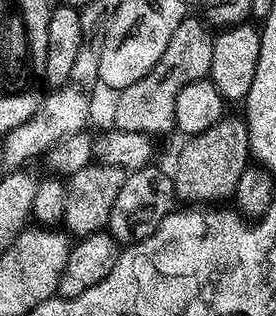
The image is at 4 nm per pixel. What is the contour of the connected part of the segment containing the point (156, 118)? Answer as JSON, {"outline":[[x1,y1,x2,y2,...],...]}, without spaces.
{"outline":[[201,19,182,20,180,26,176,26,176,34,172,34,172,39,168,41,164,54,160,54,160,62,156,62,156,66,152,66,152,70,148,70,148,74,144,74,140,82,132,82,132,86,117,93,114,127,126,132,142,132,149,138,162,136,165,132,173,133,176,94,180,94,180,90,188,86,188,82,209,77,213,45,211,29]]}

